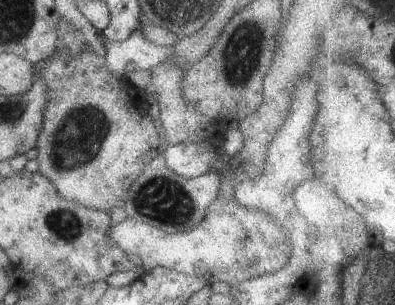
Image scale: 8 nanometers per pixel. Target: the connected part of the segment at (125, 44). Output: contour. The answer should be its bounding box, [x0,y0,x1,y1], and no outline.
[99,31,172,79]

